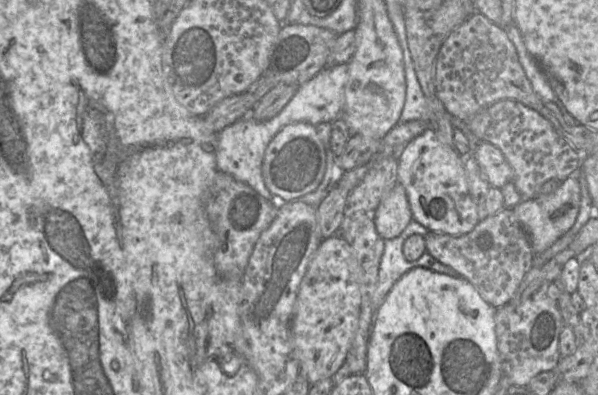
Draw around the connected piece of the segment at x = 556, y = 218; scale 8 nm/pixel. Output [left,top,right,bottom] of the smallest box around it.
[513,170,581,255]

